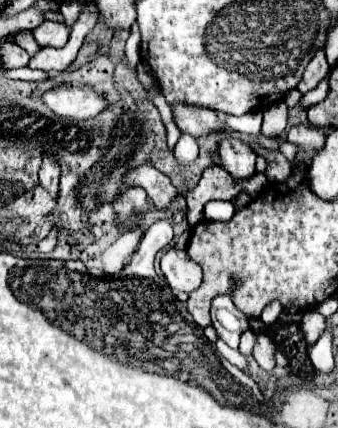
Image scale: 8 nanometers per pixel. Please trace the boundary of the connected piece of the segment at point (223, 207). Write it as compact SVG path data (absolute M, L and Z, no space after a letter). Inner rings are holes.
M209 201L205 205L203 217L207 221L229 221L235 213L235 205L231 201Z

